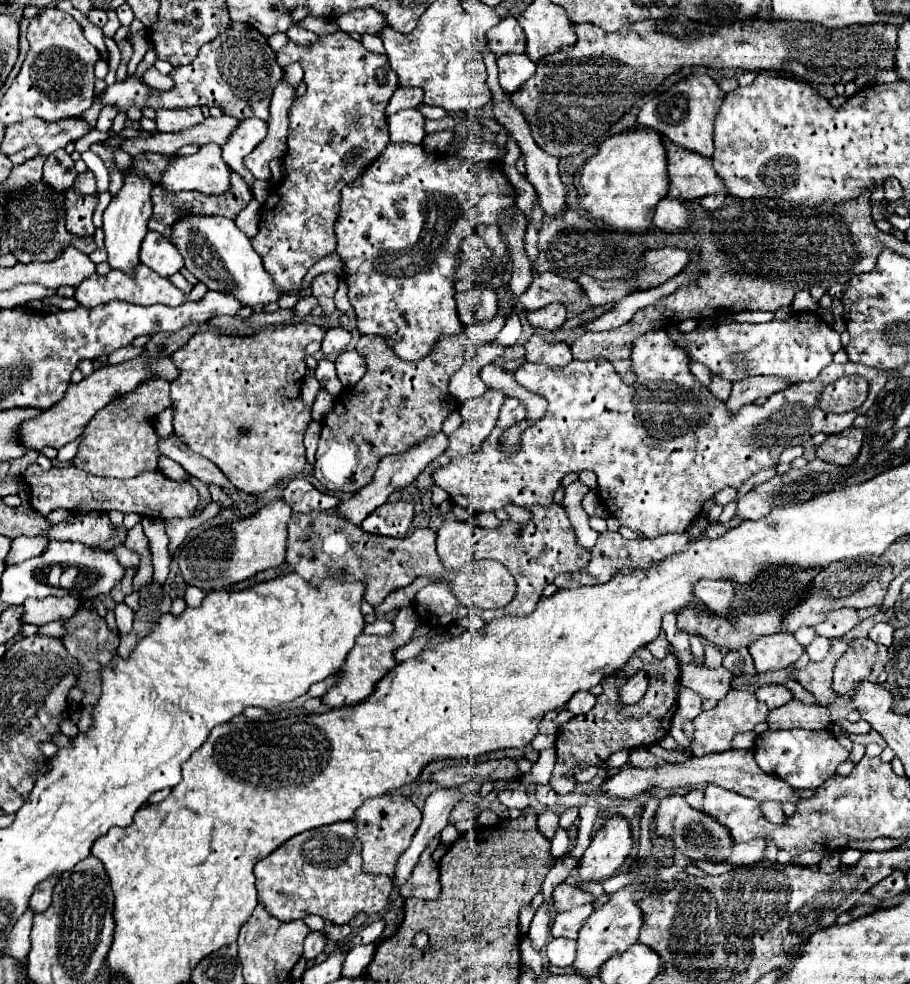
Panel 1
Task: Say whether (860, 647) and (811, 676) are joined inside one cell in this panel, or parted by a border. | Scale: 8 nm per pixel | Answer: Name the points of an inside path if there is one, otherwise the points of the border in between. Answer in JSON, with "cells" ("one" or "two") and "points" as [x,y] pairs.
{"cells":"two","points":[[838,697],[835,694],[835,691],[833,690],[832,679],[837,660],[845,653],[845,650],[847,650],[848,646]]}

